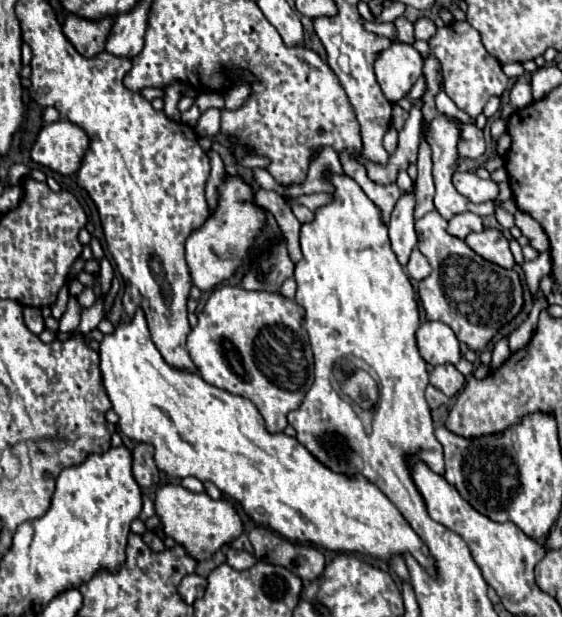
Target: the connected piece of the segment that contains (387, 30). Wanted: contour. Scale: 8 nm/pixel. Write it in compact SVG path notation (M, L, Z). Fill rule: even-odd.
M362 20L362 26L364 26L368 32L374 32L374 34L378 34L378 36L386 36L386 38L390 38L392 42L396 42L396 26L394 26L392 22L380 24L380 22Z

